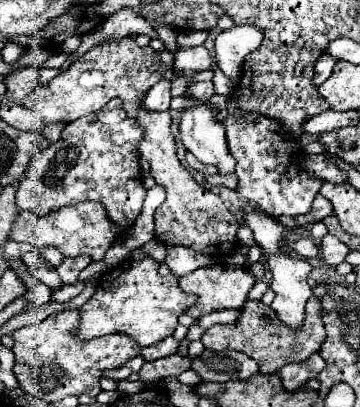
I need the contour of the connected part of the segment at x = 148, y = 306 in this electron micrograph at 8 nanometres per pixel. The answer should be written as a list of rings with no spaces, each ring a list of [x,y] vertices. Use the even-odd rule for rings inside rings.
[[[143,257],[127,259],[121,265],[105,271],[99,279],[95,295],[81,307],[75,337],[79,341],[91,341],[103,335],[121,333],[137,341],[141,347],[149,347],[173,335],[177,327],[177,317],[185,313],[185,309],[191,307],[197,301],[197,297],[183,293],[173,273],[161,277],[157,269],[157,261],[153,261],[151,257]]]

